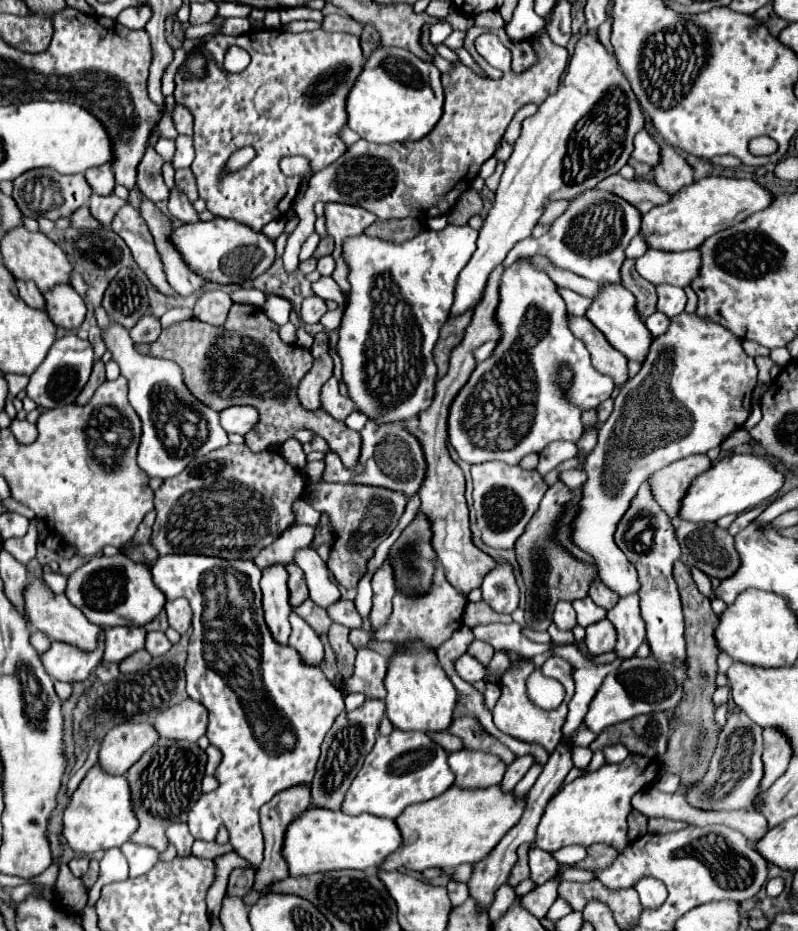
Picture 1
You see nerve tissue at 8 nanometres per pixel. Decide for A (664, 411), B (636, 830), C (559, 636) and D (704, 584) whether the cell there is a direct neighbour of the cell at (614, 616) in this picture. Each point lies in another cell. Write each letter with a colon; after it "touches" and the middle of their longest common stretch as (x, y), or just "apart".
A: touches (629, 595)
B: apart
C: apart
D: apart

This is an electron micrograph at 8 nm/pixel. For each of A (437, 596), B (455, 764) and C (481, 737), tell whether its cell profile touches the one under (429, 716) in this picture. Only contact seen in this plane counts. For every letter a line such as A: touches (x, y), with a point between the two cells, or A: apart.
A: touches (419, 640)
B: apart
C: touches (451, 722)

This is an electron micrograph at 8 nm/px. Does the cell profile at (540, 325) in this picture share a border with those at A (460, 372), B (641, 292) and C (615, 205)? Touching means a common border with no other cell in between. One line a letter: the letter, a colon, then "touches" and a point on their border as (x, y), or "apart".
A: touches (452, 402)
B: apart
C: touches (516, 260)

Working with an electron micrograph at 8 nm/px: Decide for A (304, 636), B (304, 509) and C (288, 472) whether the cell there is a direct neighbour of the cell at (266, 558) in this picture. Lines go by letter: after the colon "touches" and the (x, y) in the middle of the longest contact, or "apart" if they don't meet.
A: apart
B: touches (305, 524)
C: touches (273, 541)

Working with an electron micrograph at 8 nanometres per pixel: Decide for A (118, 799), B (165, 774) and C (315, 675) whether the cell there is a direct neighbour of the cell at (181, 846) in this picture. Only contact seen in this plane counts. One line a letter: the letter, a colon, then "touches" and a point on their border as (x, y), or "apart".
A: apart
B: touches (171, 825)
C: touches (189, 831)

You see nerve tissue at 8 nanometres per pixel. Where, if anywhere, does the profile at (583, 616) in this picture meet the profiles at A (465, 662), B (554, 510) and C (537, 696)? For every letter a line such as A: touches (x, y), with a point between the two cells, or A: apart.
A: apart
B: touches (580, 599)
C: apart

